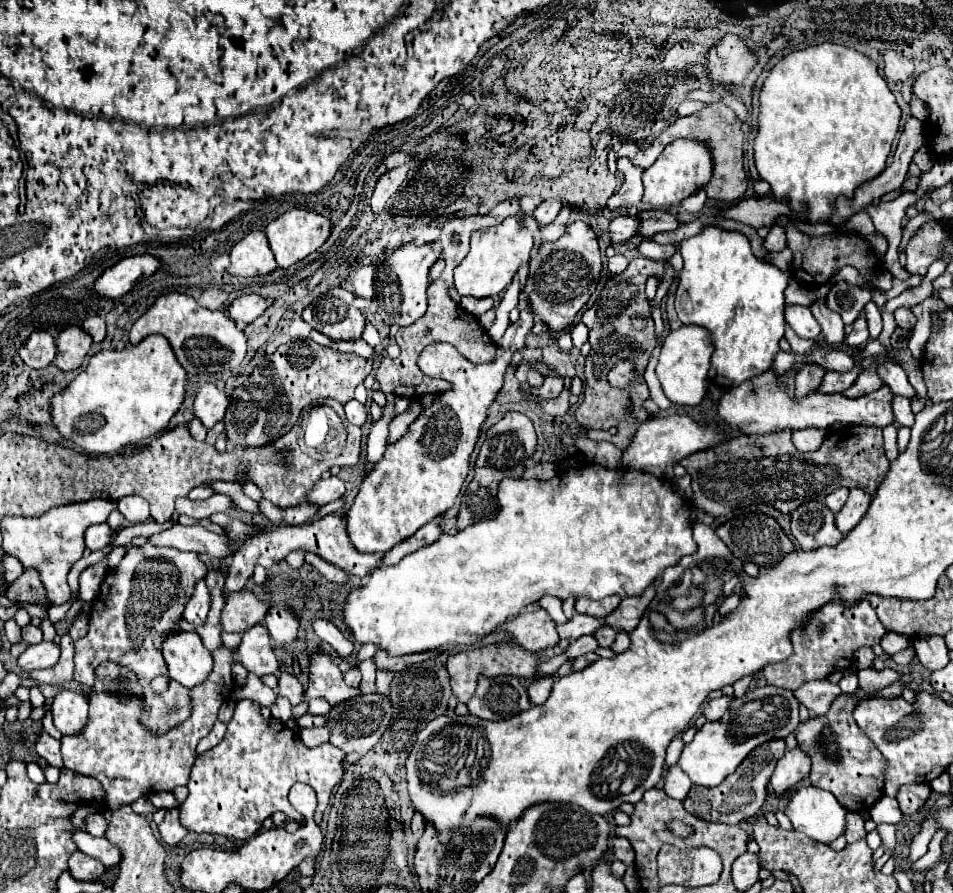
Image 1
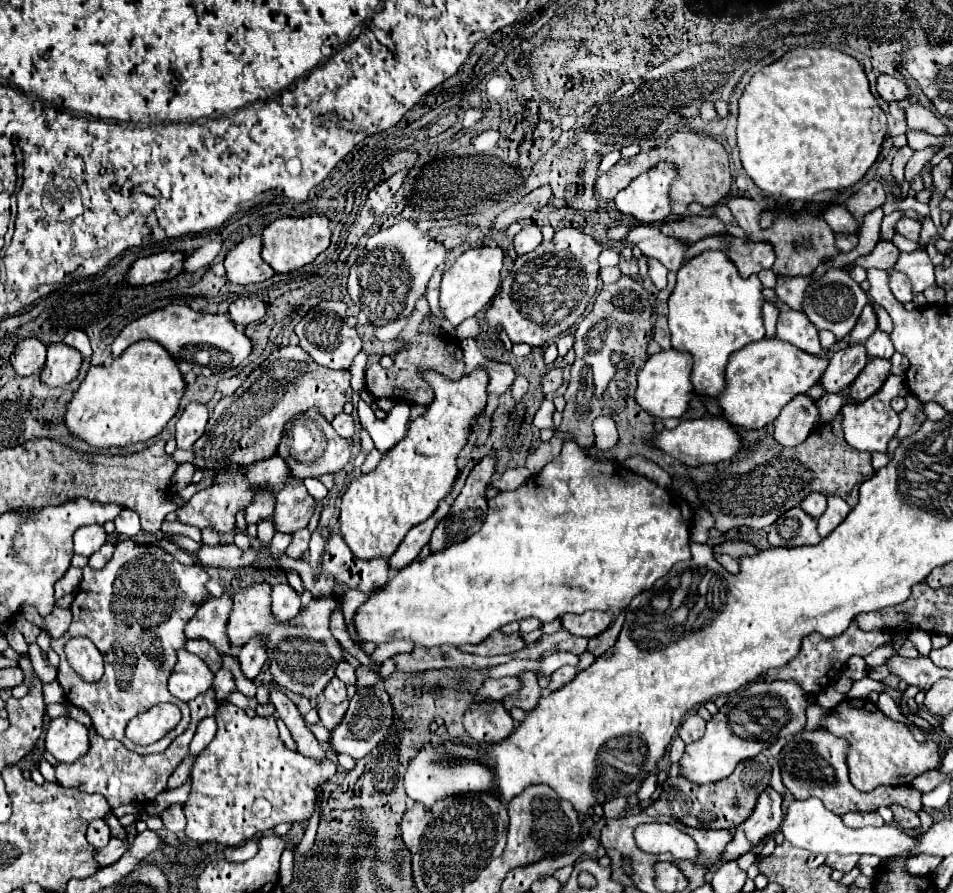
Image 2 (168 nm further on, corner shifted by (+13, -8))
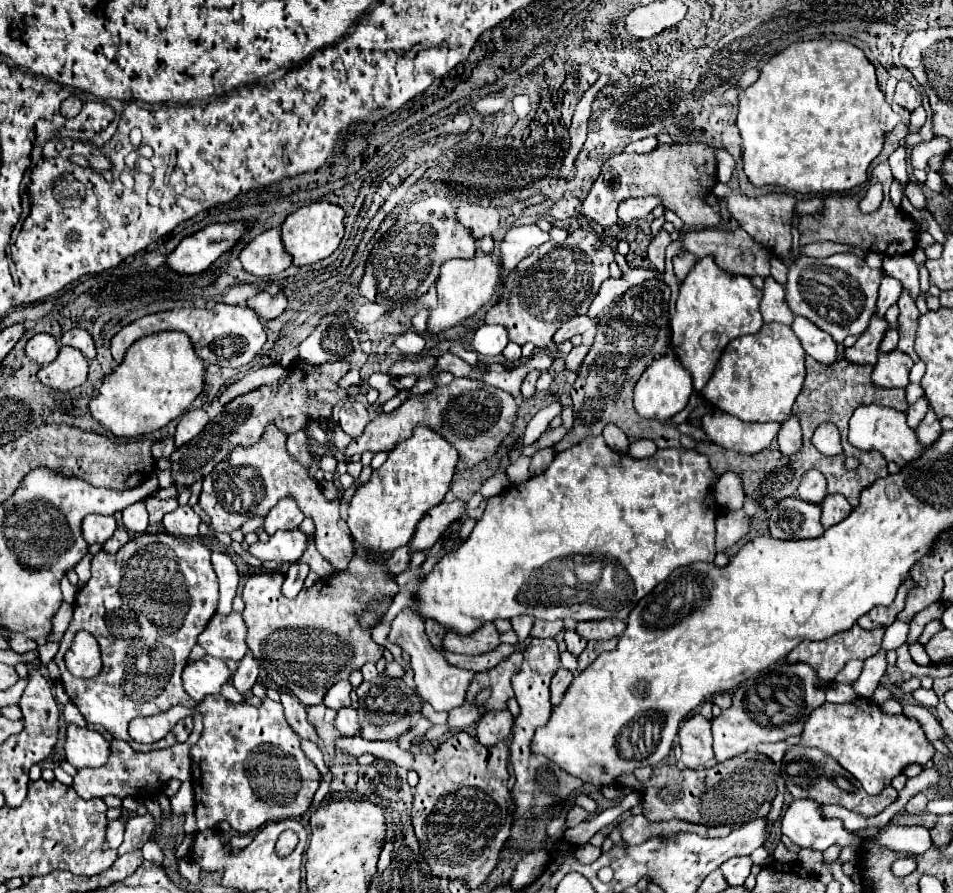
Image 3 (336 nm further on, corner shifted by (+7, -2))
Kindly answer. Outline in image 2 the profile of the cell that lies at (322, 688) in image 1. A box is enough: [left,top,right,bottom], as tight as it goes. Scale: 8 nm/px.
[318,701,348,731]

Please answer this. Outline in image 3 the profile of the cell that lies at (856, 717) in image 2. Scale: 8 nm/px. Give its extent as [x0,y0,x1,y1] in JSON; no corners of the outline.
[802,697,934,795]

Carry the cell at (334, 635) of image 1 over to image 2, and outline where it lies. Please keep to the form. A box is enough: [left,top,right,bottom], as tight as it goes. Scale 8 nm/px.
[336,661,356,685]

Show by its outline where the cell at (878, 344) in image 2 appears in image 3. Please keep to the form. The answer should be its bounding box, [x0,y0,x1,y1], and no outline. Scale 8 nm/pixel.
[880,329,900,353]

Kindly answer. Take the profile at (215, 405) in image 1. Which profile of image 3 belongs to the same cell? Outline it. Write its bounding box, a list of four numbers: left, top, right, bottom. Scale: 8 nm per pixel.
[174,407,210,447]

